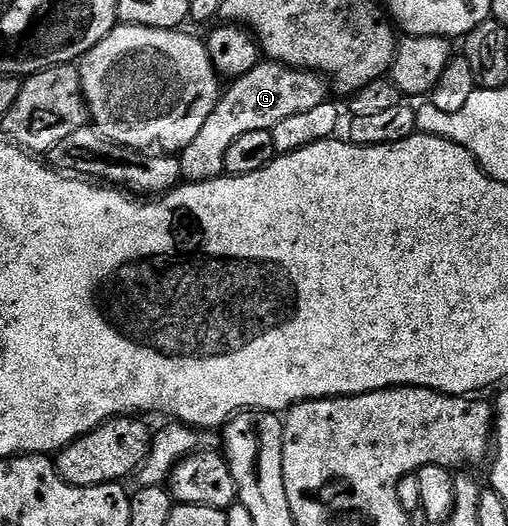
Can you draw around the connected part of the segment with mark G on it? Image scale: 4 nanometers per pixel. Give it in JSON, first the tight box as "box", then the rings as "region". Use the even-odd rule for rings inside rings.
{"box":[179,59,329,182],"region":[[[266,59],[260,60],[259,65],[249,71],[249,75],[236,77],[228,85],[231,86],[228,89],[226,86],[213,115],[205,119],[197,139],[193,139],[189,147],[181,150],[179,162],[183,176],[188,182],[211,181],[220,176],[229,146],[236,139],[241,139],[245,131],[270,130],[292,115],[302,115],[312,107],[321,107],[321,103],[329,97],[328,82],[318,72],[291,69],[288,65]]]}

